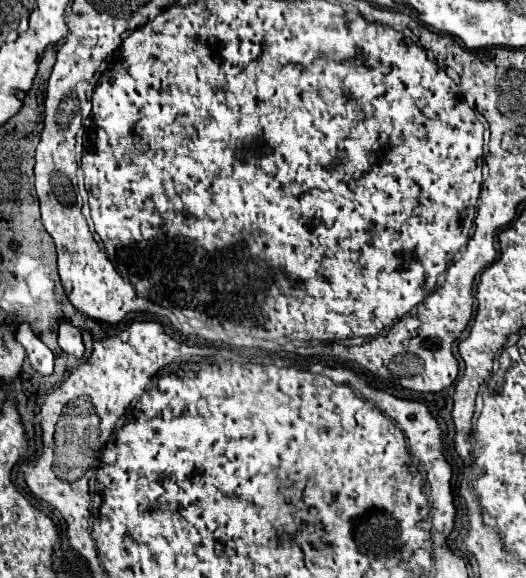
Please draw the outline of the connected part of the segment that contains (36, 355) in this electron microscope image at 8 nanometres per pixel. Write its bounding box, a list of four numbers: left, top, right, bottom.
[16,323,54,375]

